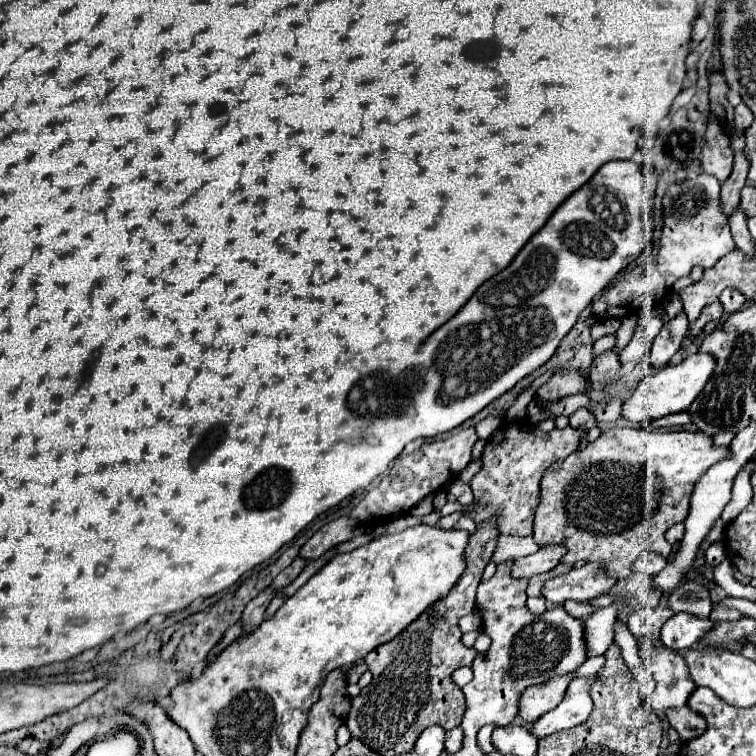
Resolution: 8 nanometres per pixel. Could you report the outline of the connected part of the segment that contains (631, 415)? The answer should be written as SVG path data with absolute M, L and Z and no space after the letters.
M692 354L688 358L684 358L680 364L672 364L672 366L664 366L658 372L654 372L650 378L644 378L638 388L634 390L634 394L624 400L622 404L622 418L626 422L646 422L646 420L656 420L668 414L676 414L676 412L684 412L694 398L702 392L704 384L710 380L712 372L714 372L714 358L710 354Z

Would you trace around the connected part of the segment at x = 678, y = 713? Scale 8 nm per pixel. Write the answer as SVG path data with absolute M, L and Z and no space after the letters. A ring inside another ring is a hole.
M688 706L669 708L666 714L668 714L670 725L677 730L682 742L698 738L706 730L704 716L700 716L698 712L690 710Z

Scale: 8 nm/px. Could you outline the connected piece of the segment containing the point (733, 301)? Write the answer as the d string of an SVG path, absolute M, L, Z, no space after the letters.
M726 288L722 294L720 294L720 304L724 308L726 314L730 312L736 312L738 308L742 308L746 302L746 298L738 292L738 290L732 290L732 288Z

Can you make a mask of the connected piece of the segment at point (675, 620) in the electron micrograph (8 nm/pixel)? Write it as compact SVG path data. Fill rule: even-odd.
M688 612L674 614L664 626L662 626L662 642L668 648L684 650L698 644L698 636L704 636L714 622L710 618L698 618Z

